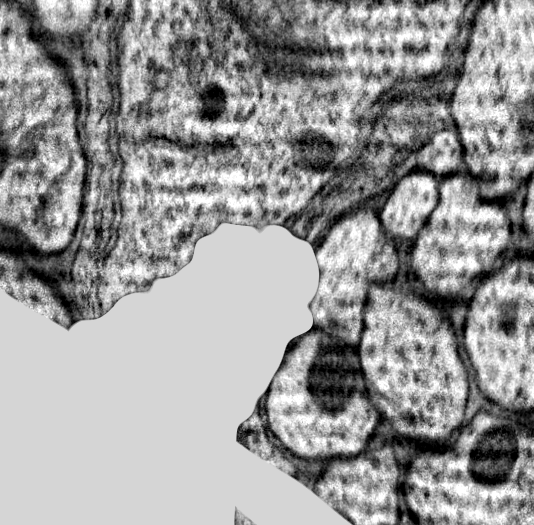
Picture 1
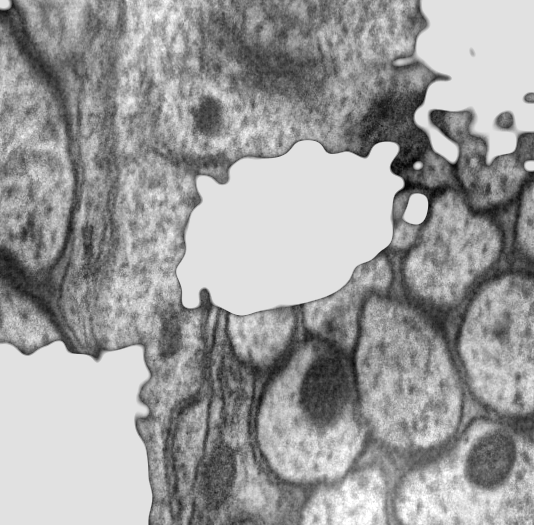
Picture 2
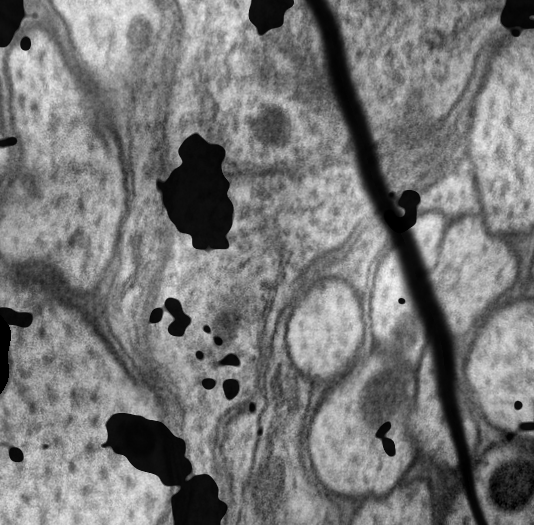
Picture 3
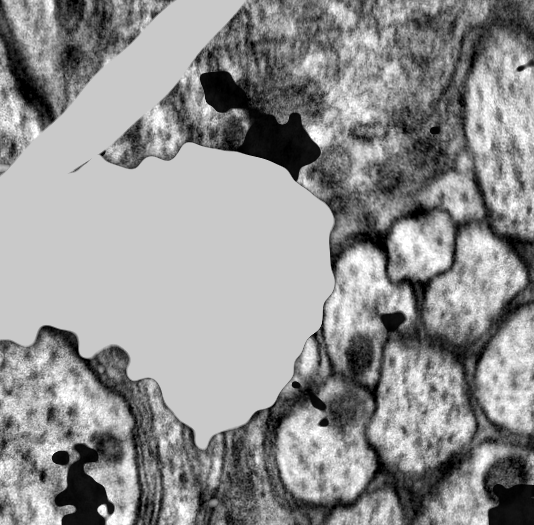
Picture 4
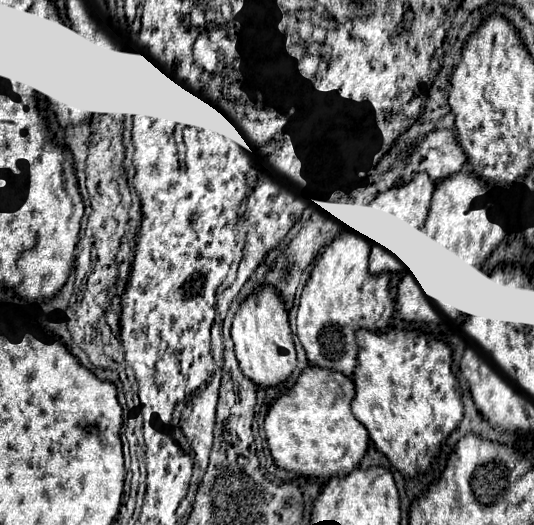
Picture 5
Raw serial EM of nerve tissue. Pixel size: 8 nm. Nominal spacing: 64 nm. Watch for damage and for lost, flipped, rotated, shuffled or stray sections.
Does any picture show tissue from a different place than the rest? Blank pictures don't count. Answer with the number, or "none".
none

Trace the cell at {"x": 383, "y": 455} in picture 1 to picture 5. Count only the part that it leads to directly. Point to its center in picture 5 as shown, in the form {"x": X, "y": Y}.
{"x": 355, "y": 513}

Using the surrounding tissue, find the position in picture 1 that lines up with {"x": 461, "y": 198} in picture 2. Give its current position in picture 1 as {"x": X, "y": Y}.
{"x": 469, "y": 185}

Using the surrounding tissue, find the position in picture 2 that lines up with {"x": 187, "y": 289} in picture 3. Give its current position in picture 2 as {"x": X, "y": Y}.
{"x": 138, "y": 279}

